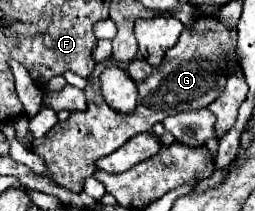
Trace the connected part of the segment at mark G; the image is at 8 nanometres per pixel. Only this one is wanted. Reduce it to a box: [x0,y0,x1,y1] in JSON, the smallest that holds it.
[33,16,239,192]

